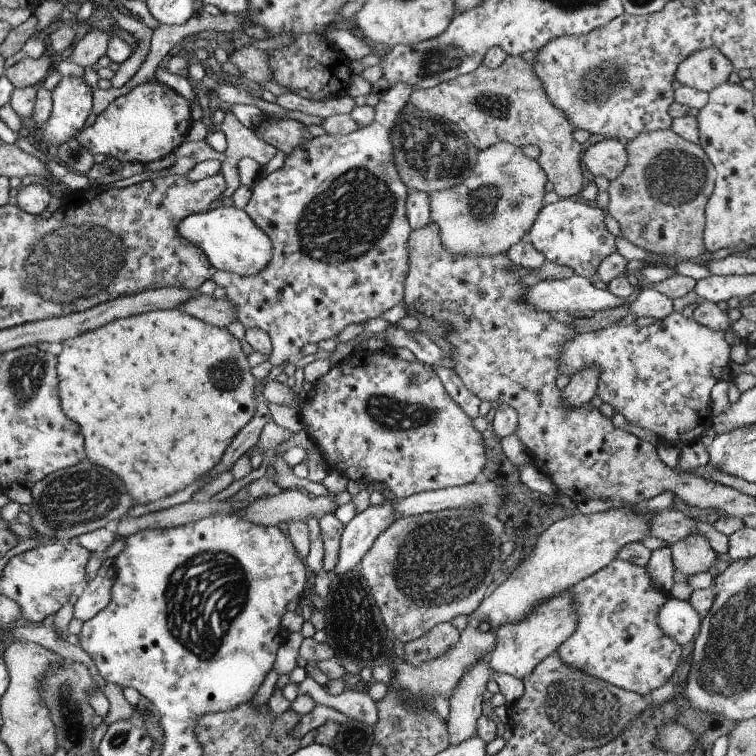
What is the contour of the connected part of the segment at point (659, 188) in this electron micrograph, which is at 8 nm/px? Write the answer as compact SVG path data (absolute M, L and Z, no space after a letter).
M671 129L641 132L624 144L627 164L615 180L609 181L606 190L609 202L605 214L617 221L622 238L648 251L652 258L662 257L666 266L674 266L683 260L695 262L705 252L704 206L711 196L716 177L713 164L699 145L683 140Z

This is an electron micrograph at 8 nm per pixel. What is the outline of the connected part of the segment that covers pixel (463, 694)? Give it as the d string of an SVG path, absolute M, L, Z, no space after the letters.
M477 660L457 682L448 699L448 716L445 720L449 745L459 744L475 736L475 720L481 714L481 696L491 678L488 662Z

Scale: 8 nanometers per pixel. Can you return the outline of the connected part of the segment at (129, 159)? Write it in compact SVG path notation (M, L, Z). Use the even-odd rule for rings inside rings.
M152 80L133 86L126 94L114 98L75 140L91 156L99 154L124 163L144 165L173 153L184 142L192 121L187 101L173 89Z

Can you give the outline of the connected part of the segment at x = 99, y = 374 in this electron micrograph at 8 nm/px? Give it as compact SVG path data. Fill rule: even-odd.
M157 309L125 316L125 318L115 318L99 328L87 330L83 334L65 339L60 344L62 348L55 356L55 370L61 410L69 420L79 425L86 460L113 472L125 484L131 504L149 504L149 502L161 500L177 490L183 490L195 479L199 479L221 460L221 456L233 436L251 420L255 412L256 400L253 398L253 388L255 388L257 380L249 371L247 356L243 355L239 340L227 329L201 322L199 318L189 316L179 309Z

